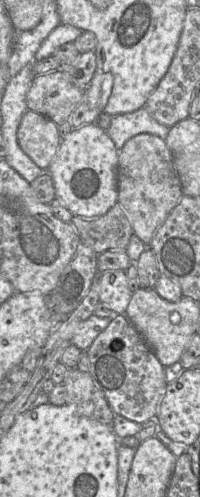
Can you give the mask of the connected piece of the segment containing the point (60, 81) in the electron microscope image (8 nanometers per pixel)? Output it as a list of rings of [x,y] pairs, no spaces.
[[[63,69],[38,74],[27,92],[28,110],[37,112],[55,124],[69,120],[84,97],[85,89],[76,87]]]

